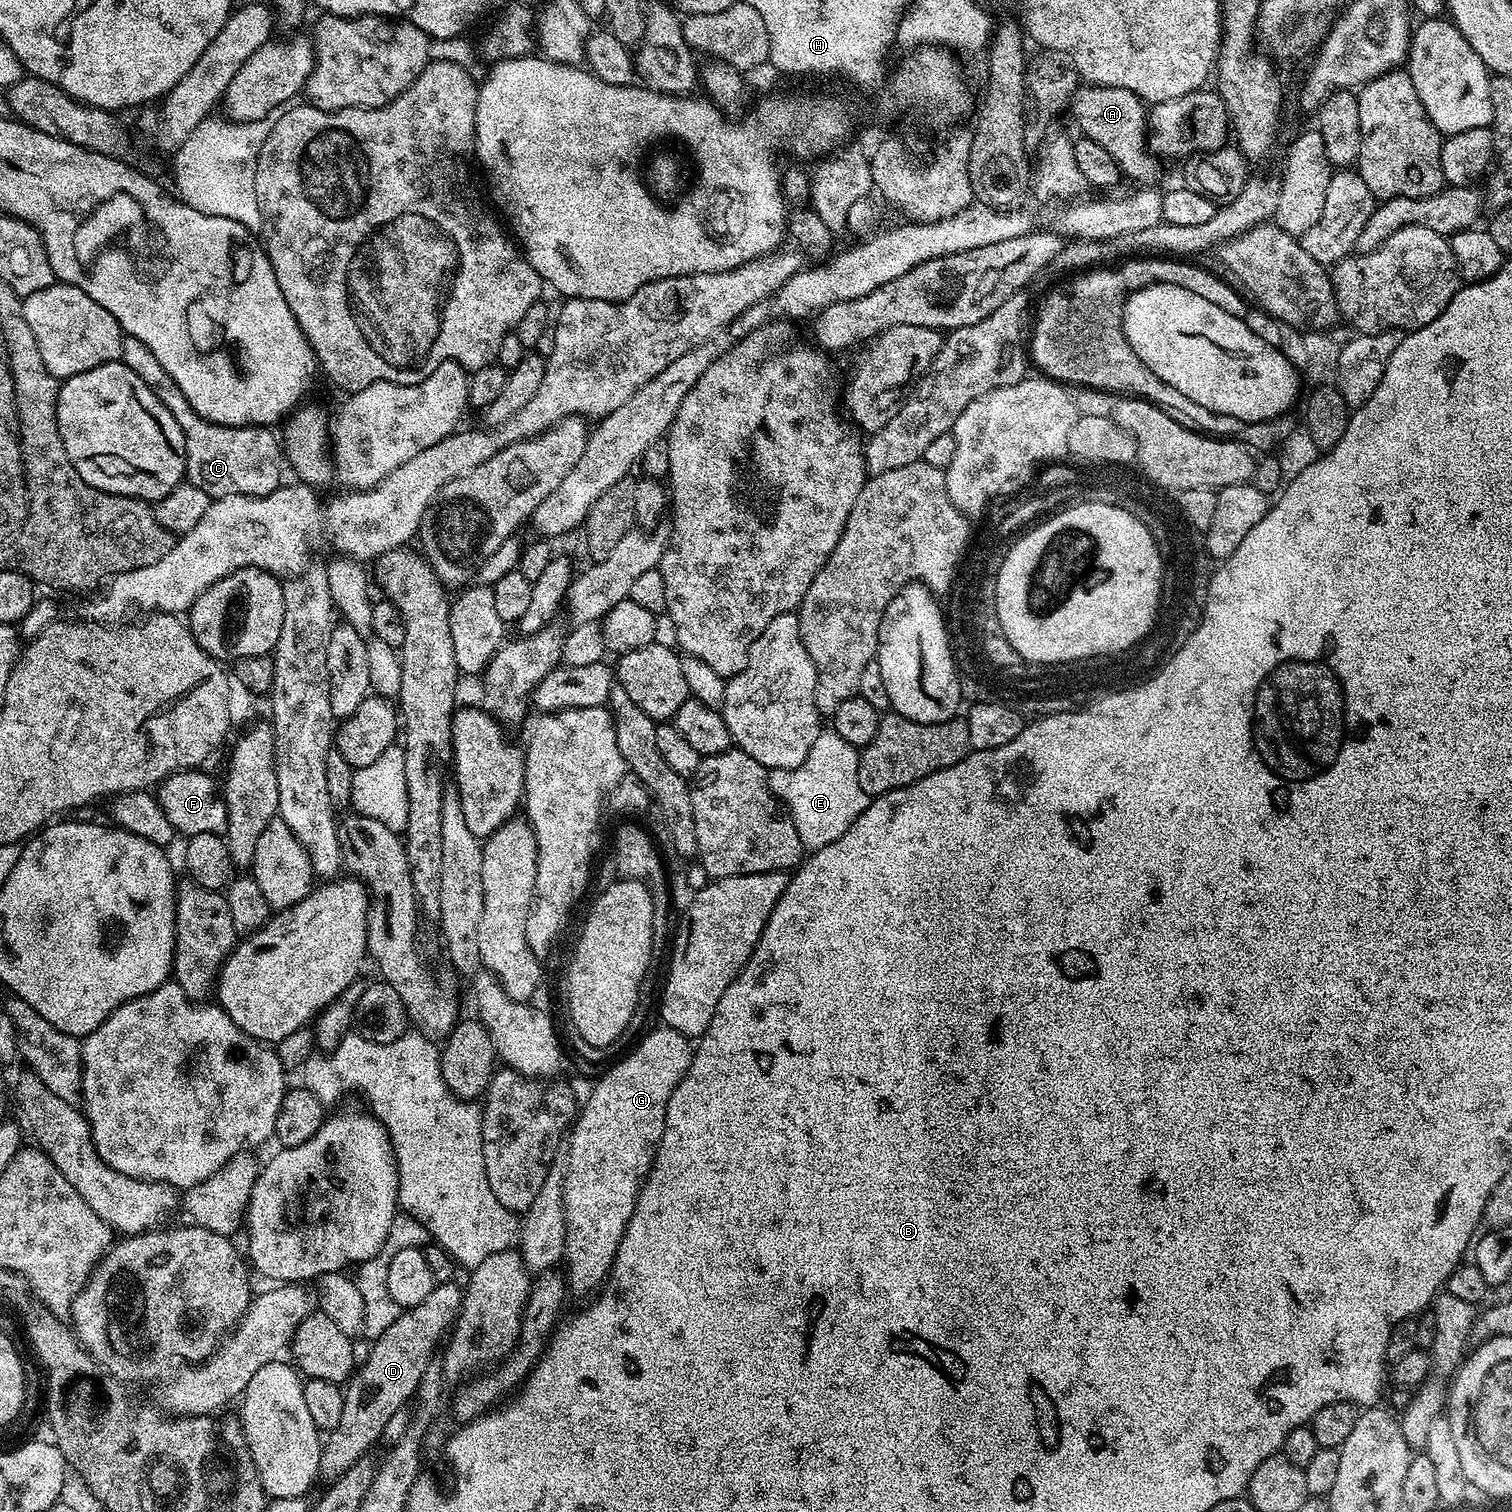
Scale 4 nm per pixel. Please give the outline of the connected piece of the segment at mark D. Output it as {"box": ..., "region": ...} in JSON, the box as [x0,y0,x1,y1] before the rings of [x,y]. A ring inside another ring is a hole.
{"box":[320,1282,462,1481],"region":[[[454,1282],[433,1285],[425,1301],[401,1311],[384,1333],[371,1341],[372,1349],[368,1357],[365,1360],[363,1357],[343,1389],[336,1425],[327,1433],[320,1450],[320,1476],[326,1478],[325,1481],[336,1480],[346,1474],[354,1462],[369,1455],[373,1451],[371,1448],[379,1442],[380,1435],[387,1433],[390,1418],[394,1418],[394,1414],[398,1414],[398,1410],[413,1399],[423,1372],[428,1364],[433,1363],[432,1351],[436,1343],[438,1348],[442,1337],[447,1335],[456,1321],[462,1293],[461,1287]]]}

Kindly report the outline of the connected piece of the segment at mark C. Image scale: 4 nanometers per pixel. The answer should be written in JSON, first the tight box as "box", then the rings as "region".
{"box":[122,337,286,498],"region":[[[127,337],[124,342],[122,363],[130,366],[142,382],[146,382],[158,394],[162,406],[174,414],[178,426],[182,426],[182,434],[186,438],[186,480],[187,483],[198,486],[209,498],[218,496],[265,496],[281,487],[280,467],[285,467],[286,460],[282,455],[282,444],[271,427],[249,426],[246,428],[231,428],[221,424],[212,424],[203,420],[192,409],[190,402],[178,390],[178,386],[162,370],[158,358],[150,354],[150,350],[138,338]]]}

